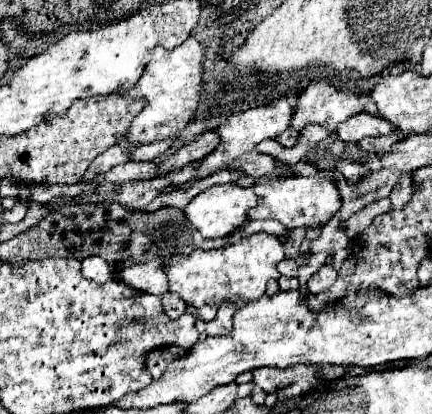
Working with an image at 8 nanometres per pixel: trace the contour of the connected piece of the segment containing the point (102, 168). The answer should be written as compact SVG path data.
M114 145L96 157L83 176L83 181L89 181L97 174L103 174L114 166L125 164L130 161L130 155L126 148Z

